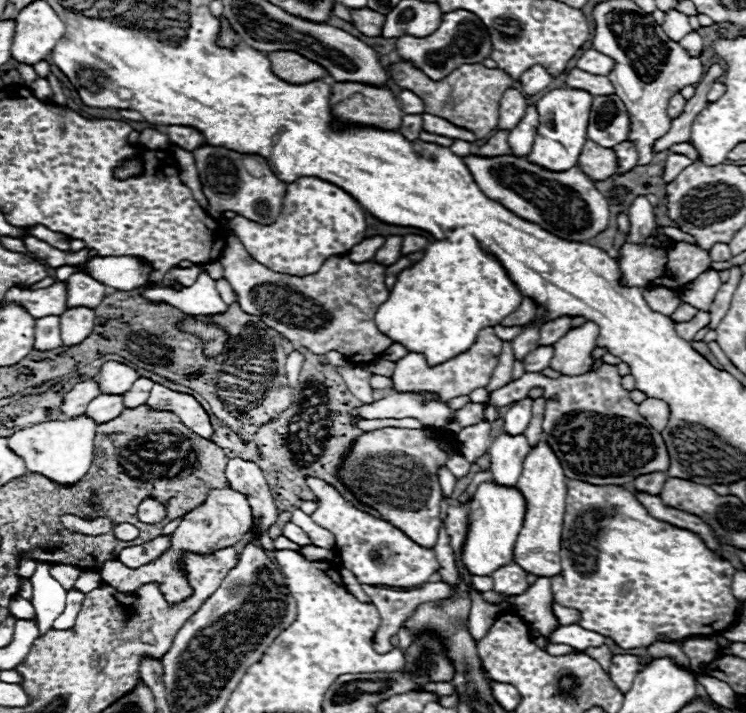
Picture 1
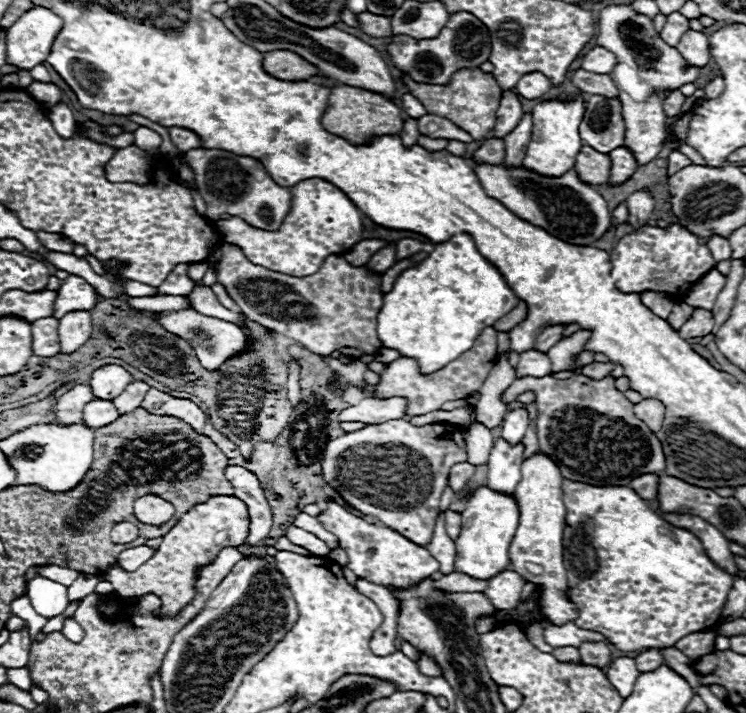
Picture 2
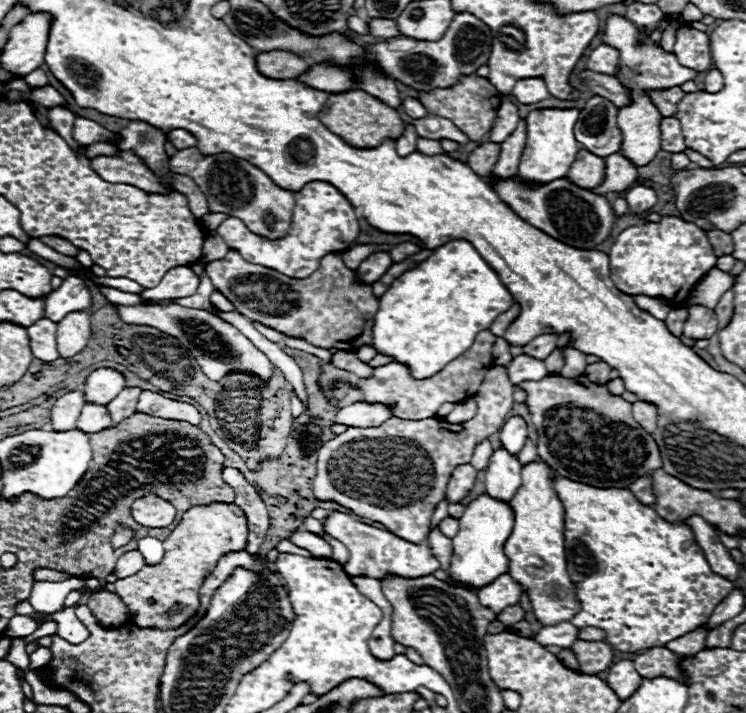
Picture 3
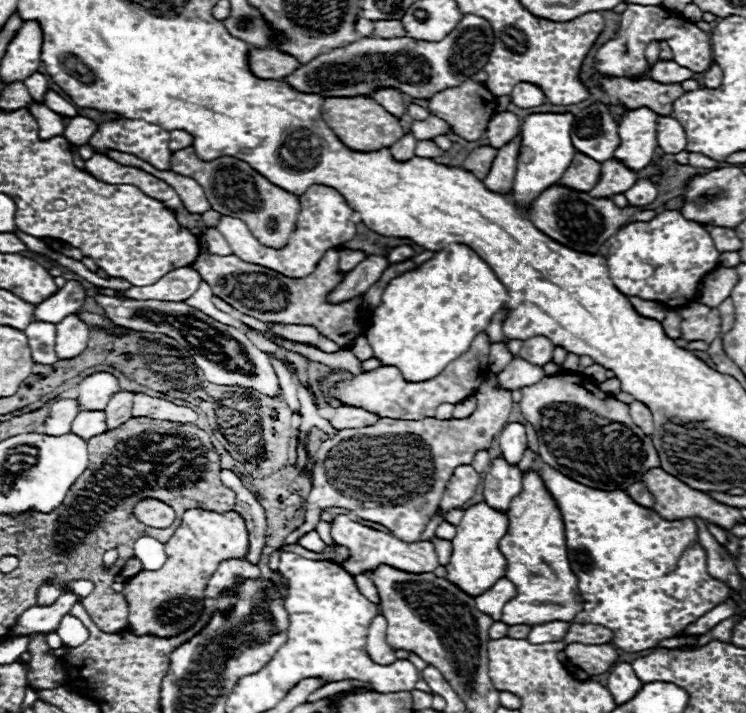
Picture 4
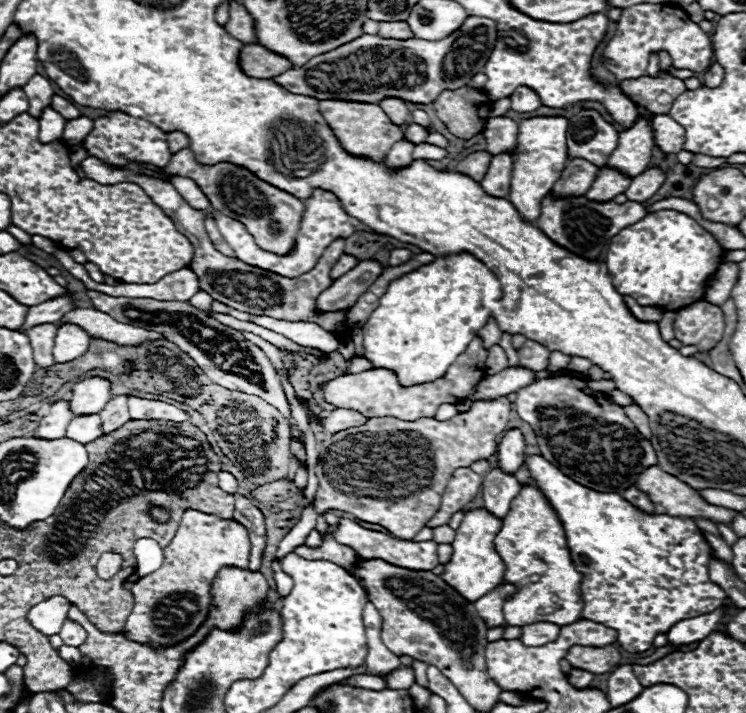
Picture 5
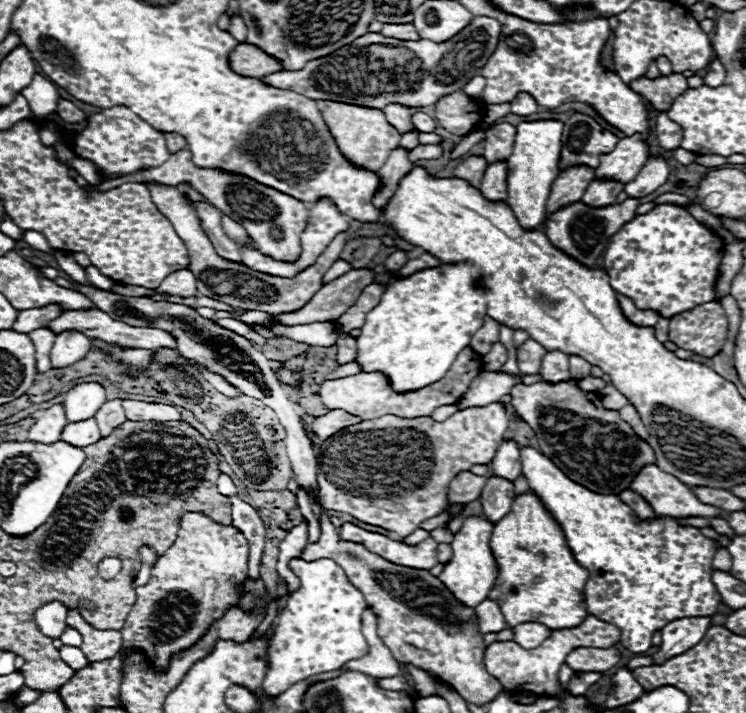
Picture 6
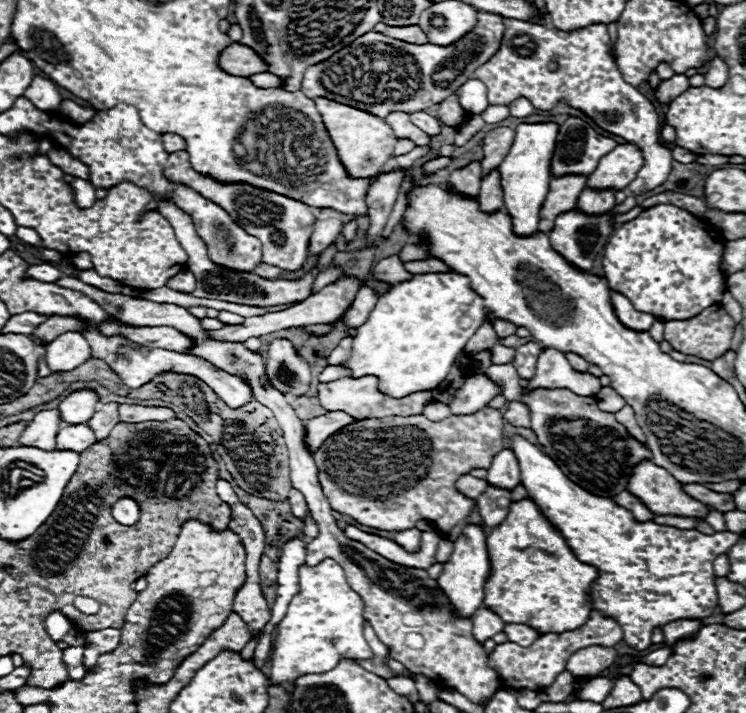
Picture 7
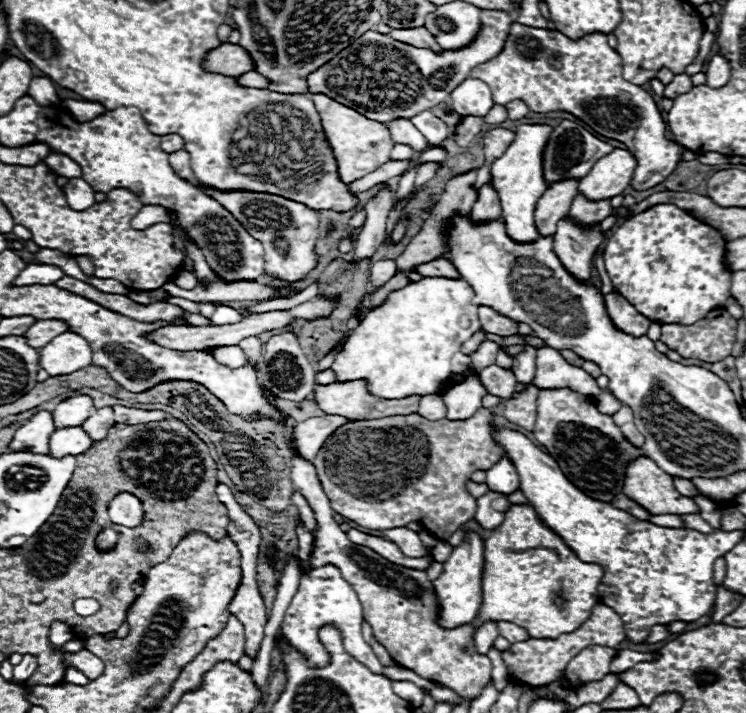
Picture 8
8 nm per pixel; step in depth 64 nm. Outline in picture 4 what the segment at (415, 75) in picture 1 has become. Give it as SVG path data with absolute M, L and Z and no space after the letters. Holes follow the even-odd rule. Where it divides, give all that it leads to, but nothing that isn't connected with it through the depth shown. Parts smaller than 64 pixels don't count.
M470 78L470 80L466 80L466 84L460 84L458 88L446 88L442 92L438 92L438 96L428 100L428 104L430 104L430 110L438 118L442 118L452 128L454 134L472 142L472 140L478 140L486 132L488 120L492 118L492 114L496 110L496 96L492 96L492 92L484 84L478 84Z

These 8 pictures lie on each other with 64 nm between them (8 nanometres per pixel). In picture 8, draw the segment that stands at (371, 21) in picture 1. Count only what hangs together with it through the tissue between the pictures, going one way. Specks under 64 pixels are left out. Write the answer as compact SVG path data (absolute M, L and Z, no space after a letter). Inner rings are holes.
M408 28L408 30L392 30L388 34L390 38L398 40L398 42L404 42L404 44L410 44L410 46L416 46L416 48L426 48L426 50L432 50L436 54L444 52L440 48L440 44L434 40L434 36L426 30L426 28Z

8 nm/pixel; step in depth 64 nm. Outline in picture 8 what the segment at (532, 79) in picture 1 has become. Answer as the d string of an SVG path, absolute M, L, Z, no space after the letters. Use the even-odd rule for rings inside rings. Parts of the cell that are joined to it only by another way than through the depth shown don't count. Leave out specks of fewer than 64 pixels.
M522 100L508 102L508 104L504 104L504 108L506 108L510 120L520 120L520 118L524 118L528 114L528 106Z

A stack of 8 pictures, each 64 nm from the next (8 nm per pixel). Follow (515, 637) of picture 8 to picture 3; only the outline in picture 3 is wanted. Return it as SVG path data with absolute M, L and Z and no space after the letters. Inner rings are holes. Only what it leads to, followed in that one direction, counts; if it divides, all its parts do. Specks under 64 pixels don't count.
M560 622L554 626L542 626L536 636L534 642L544 644L544 646L560 646L560 648L568 648L576 638L578 628L574 628L570 622Z

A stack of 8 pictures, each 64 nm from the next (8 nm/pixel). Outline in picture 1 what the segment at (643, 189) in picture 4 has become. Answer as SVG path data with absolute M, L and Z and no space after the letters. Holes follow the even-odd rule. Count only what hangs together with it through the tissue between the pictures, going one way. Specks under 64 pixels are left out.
M638 196L630 208L630 238L632 242L642 242L648 234L656 232L656 218L654 218L654 206L646 200L646 196Z

